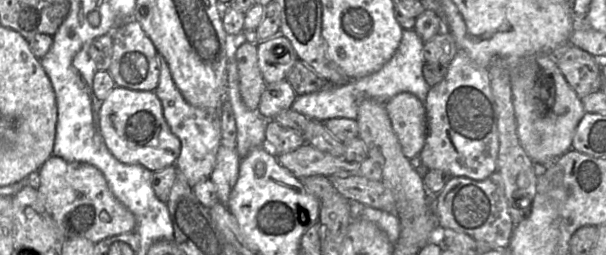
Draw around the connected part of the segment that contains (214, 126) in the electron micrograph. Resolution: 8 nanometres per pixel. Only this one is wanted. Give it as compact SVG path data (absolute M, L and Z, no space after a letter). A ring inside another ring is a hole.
M159 55L160 77L154 90L160 99L164 118L181 142L180 154L176 160L177 173L183 175L193 188L199 182L210 178L216 164L216 155L221 145L221 107L200 108L189 104L175 85L166 61Z

